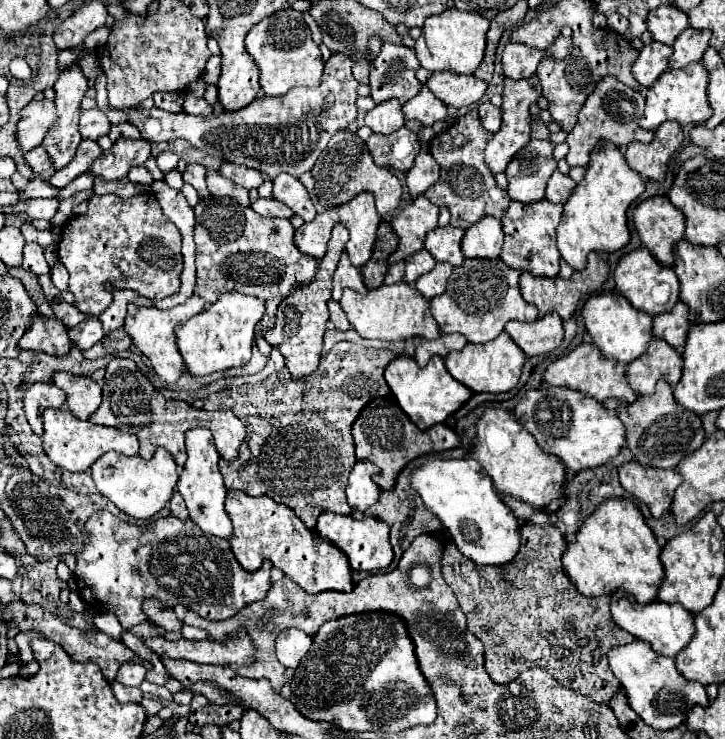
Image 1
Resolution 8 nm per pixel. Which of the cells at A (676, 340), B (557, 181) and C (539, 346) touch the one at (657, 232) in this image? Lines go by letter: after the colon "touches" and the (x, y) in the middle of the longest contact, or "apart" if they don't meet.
A: apart
B: apart
C: apart

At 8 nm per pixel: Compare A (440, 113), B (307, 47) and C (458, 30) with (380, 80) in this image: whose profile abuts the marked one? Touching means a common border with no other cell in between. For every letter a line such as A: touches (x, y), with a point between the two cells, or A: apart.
A: touches (413, 96)
B: apart
C: touches (416, 55)

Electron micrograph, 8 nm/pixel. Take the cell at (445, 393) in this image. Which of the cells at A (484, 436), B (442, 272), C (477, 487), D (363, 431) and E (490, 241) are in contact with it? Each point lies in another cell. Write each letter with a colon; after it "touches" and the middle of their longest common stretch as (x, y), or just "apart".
A: apart
B: apart
C: apart
D: touches (409, 416)
E: apart

